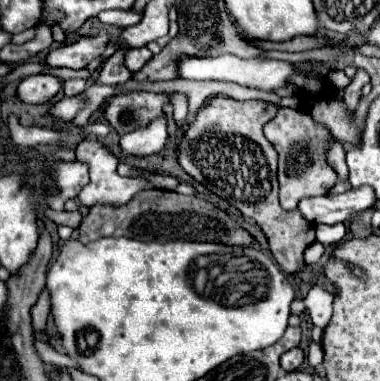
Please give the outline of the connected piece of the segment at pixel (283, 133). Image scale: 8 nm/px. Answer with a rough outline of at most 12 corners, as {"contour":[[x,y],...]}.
{"contour":[[279,108],[263,132],[279,152],[279,202],[337,182],[325,162],[329,130]]}

